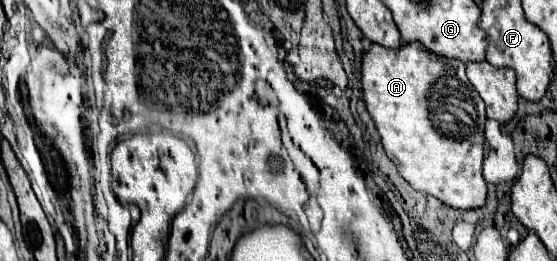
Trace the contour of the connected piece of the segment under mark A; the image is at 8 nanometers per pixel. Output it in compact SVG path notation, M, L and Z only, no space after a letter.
M420 42L402 44L396 50L372 44L370 50L364 52L362 60L362 94L388 158L396 164L400 176L414 190L430 194L440 202L460 210L484 206L486 182L482 178L482 160L486 108L478 92L472 88L466 68L460 60L436 56Z

